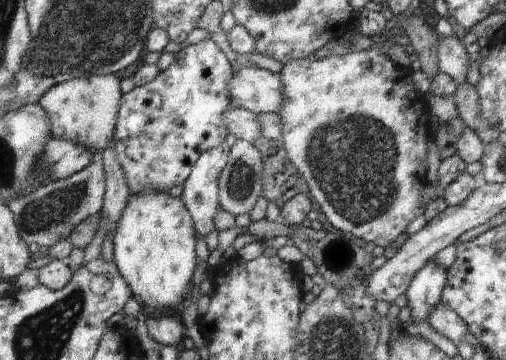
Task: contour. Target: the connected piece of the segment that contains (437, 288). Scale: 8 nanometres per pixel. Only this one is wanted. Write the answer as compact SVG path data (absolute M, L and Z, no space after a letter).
M430 259L420 269L406 291L410 315L416 321L427 321L428 315L434 311L434 307L441 302L442 291L448 281L447 264Z

